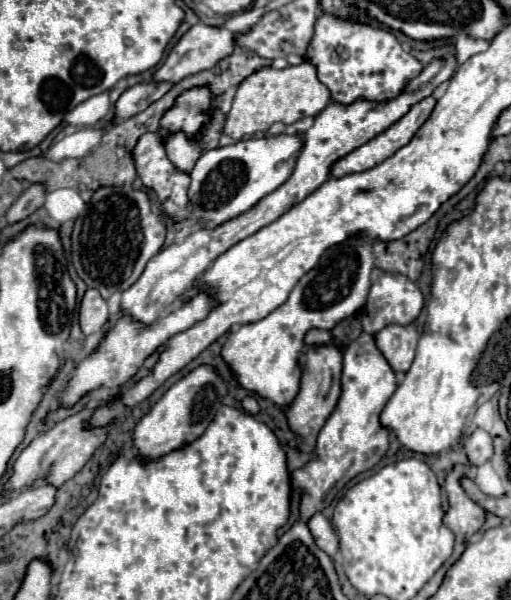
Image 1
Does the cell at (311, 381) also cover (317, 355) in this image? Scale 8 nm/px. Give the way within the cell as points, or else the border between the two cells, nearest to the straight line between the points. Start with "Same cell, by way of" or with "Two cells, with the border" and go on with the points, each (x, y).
Same cell, by way of (317, 368)

